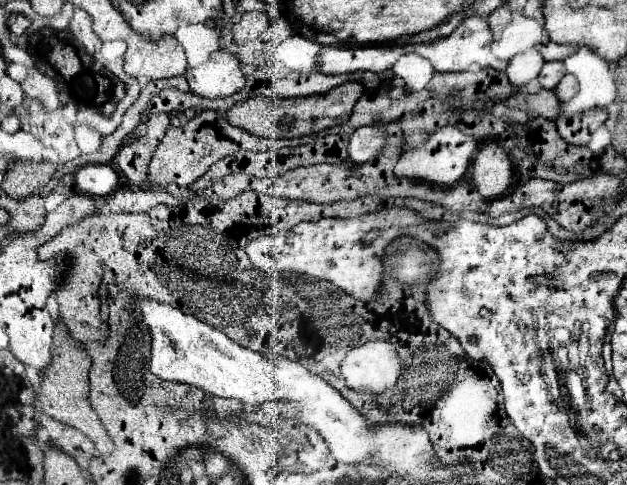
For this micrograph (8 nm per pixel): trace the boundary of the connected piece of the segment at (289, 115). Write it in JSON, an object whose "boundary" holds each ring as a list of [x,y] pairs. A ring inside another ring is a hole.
{"boundary":[[[350,81],[344,85],[338,85],[334,89],[330,89],[324,95],[308,95],[308,97],[288,97],[288,99],[268,99],[268,97],[252,97],[246,99],[244,103],[234,105],[228,111],[228,121],[236,127],[246,129],[252,135],[258,137],[270,137],[270,139],[292,139],[292,137],[302,137],[302,135],[310,135],[310,133],[318,133],[324,131],[328,127],[336,127],[340,123],[344,123],[350,117],[350,111],[354,107],[354,103],[362,97],[364,93],[364,85]],[[342,103],[344,105],[344,113],[340,117],[332,117],[330,115],[330,107]]]}

